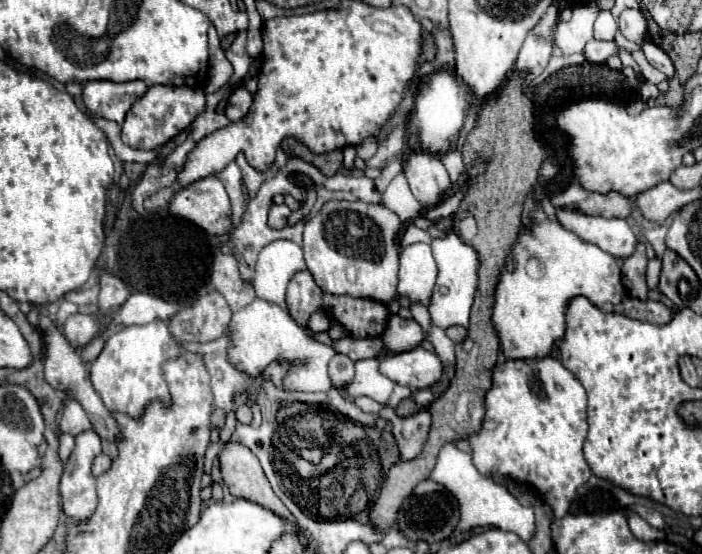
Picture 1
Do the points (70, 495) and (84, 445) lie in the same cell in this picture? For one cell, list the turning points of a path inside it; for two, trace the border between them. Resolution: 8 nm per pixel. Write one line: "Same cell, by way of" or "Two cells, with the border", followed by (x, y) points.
Same cell, by way of (83, 470)

